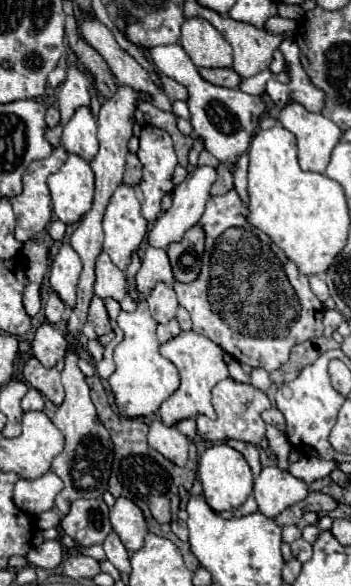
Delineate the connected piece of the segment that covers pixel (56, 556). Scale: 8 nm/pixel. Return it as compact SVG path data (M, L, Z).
M44 540L42 548L34 546L26 554L28 564L44 568L44 570L54 570L62 562L62 544L58 540Z

